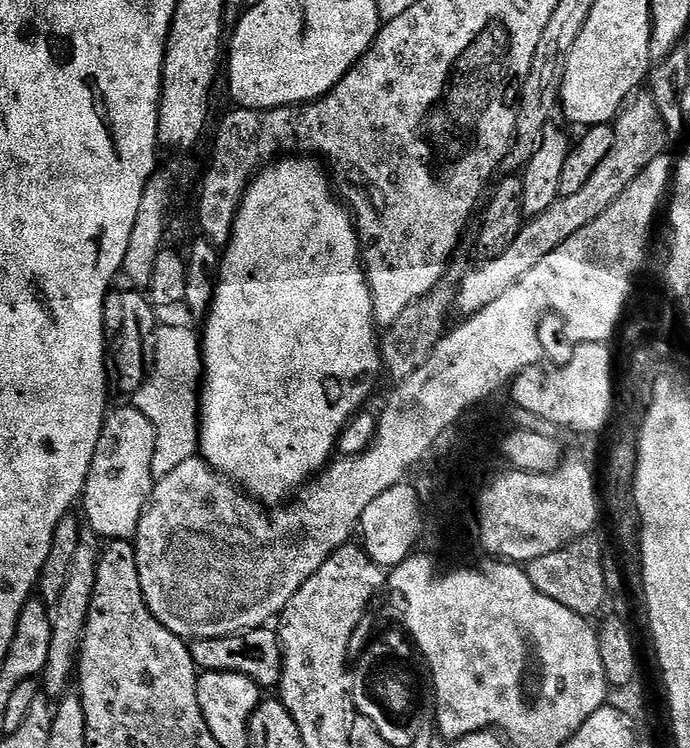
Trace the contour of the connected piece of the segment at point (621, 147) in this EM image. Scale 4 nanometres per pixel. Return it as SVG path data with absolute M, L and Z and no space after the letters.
M644 94L641 100L635 100L616 117L614 144L610 146L610 154L602 158L598 170L590 174L590 182L585 182L582 190L575 194L561 196L545 212L525 222L520 227L518 238L510 242L506 254L498 254L498 258L477 263L473 272L472 269L465 271L456 288L454 301L455 311L460 311L461 317L472 316L490 306L490 302L502 298L502 294L506 294L506 290L510 290L510 286L518 283L523 276L530 274L530 270L534 270L534 266L538 266L538 262L542 262L546 254L558 250L558 246L562 246L566 238L574 238L574 234L578 234L582 226L590 226L594 218L606 214L606 210L610 210L610 206L614 206L617 198L624 193L626 186L630 186L630 182L634 182L634 178L638 178L638 174L642 174L642 170L646 170L646 166L650 166L654 158L665 155L667 148L664 147L670 143L670 137L662 122L662 114L658 114L658 106L648 94Z

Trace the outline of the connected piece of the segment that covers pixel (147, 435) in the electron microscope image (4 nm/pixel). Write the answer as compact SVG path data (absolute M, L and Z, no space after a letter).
M135 406L113 407L104 417L104 429L98 438L90 474L84 483L83 519L97 537L105 541L132 540L138 530L138 522L154 487L152 467L156 449L156 431L150 426L150 418Z

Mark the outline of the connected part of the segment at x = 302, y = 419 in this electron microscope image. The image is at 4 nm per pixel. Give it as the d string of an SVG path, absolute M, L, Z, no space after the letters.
M300 154L277 158L271 164L261 167L253 176L251 184L244 191L240 209L236 212L228 246L223 249L220 281L216 284L216 293L203 324L204 378L200 394L199 455L215 472L231 480L259 503L265 506L283 505L328 467L333 459L332 452L337 451L337 444L344 429L365 407L363 404L367 402L376 379L382 376L382 340L378 332L376 336L378 325L372 291L368 285L368 275L364 273L360 237L356 234L354 217L334 191L329 173L315 159L305 158Z

